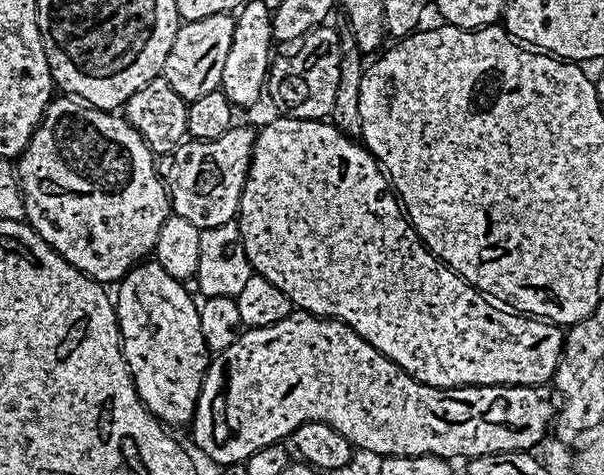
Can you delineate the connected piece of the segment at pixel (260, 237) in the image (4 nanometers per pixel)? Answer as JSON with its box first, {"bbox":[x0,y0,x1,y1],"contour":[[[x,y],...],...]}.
{"bbox":[238,116,565,388],"contour":[[[276,116],[269,126],[259,127],[256,147],[252,150],[252,163],[248,166],[248,178],[240,194],[238,225],[240,241],[244,243],[244,251],[253,271],[259,277],[274,283],[287,296],[293,307],[318,318],[334,318],[346,323],[355,334],[366,339],[379,354],[386,355],[391,362],[395,362],[400,367],[403,373],[415,378],[417,382],[441,388],[461,386],[534,386],[540,388],[545,385],[544,381],[547,383],[553,377],[564,353],[565,331],[555,322],[525,320],[519,313],[505,312],[497,308],[480,291],[467,285],[464,279],[459,274],[455,274],[445,262],[435,258],[428,251],[428,247],[420,241],[420,237],[416,235],[416,230],[408,221],[397,195],[390,189],[389,179],[380,163],[359,141],[343,134],[340,129],[332,125],[331,121]]]}

